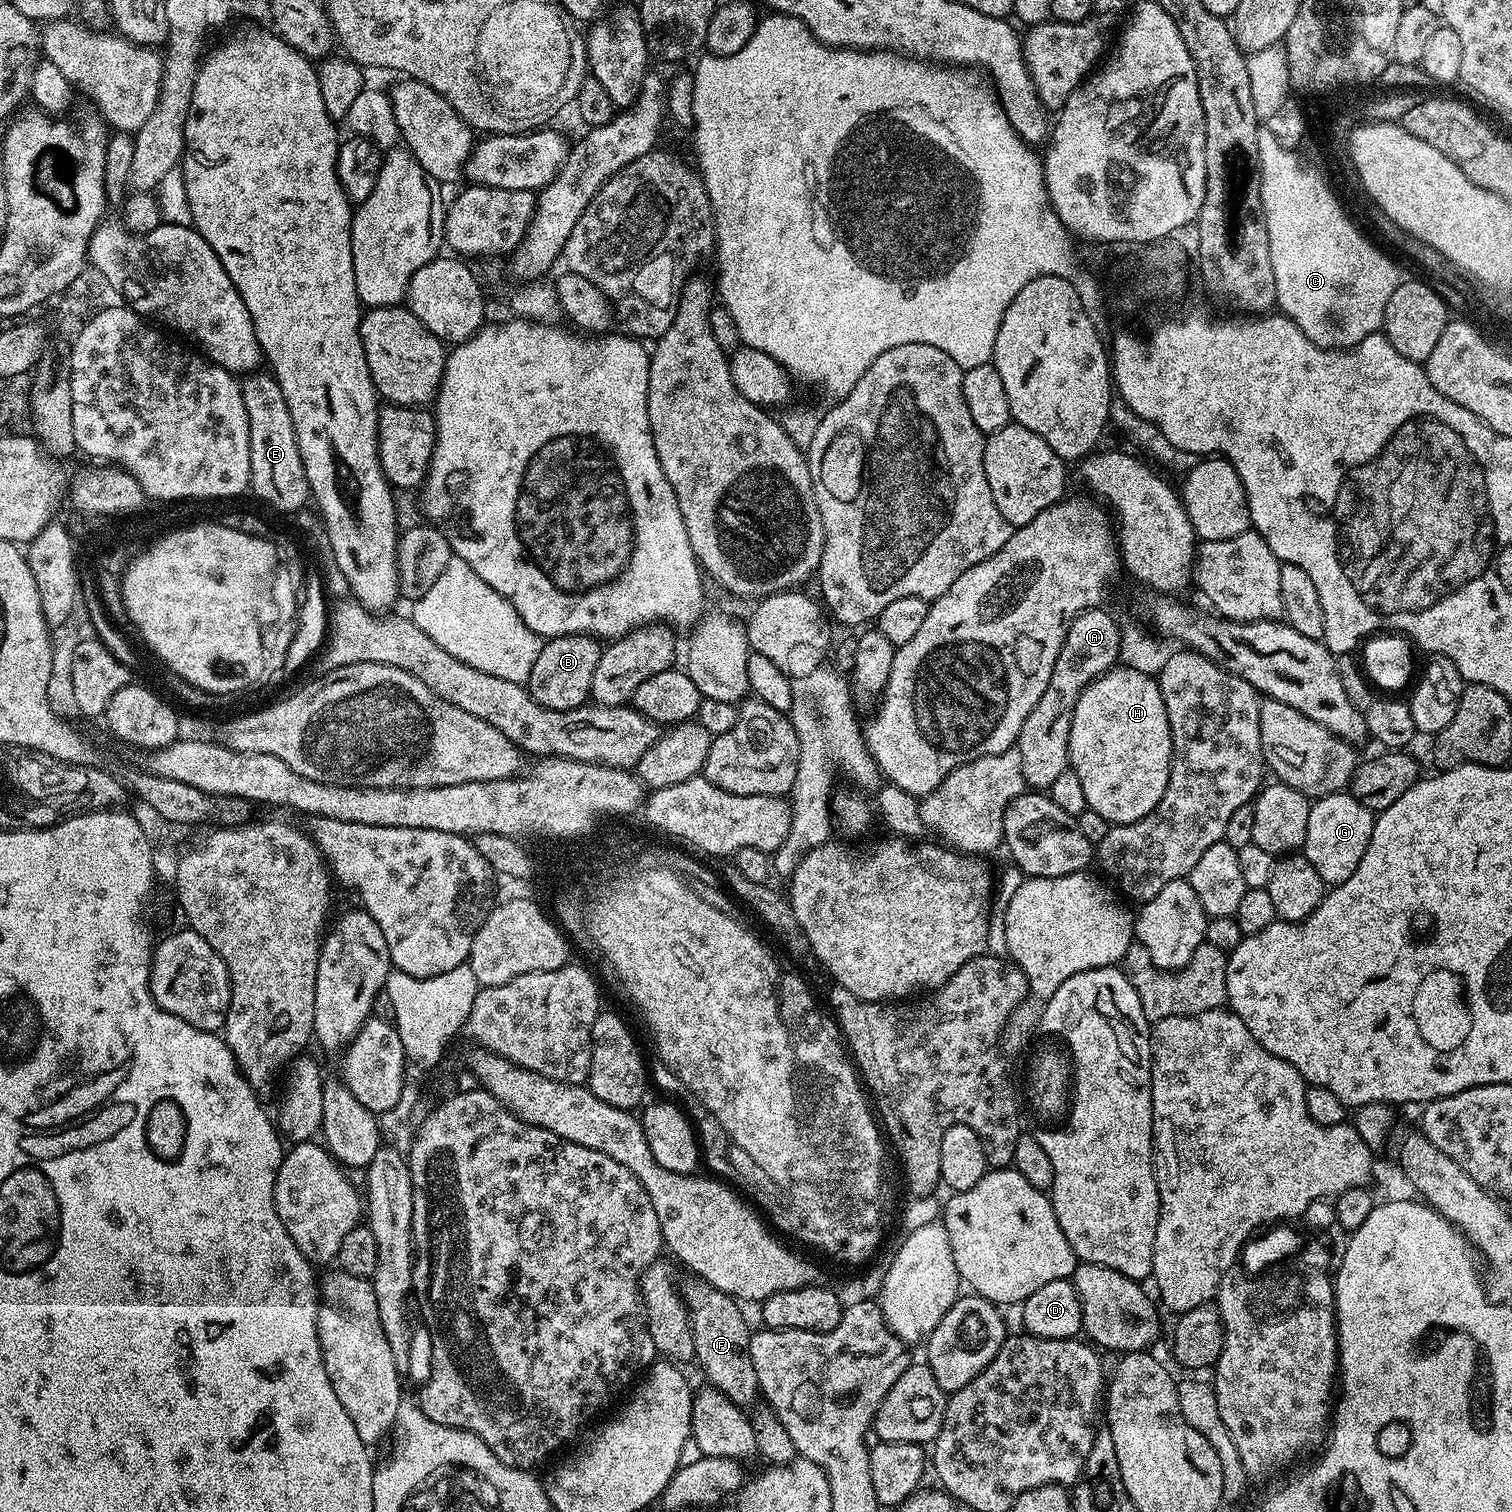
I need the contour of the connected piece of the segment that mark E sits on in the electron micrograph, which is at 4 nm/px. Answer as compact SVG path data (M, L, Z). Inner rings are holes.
M256 370L243 377L240 389L246 402L246 414L250 422L250 474L251 491L280 512L299 513L309 503L308 479L298 450L298 438L294 434L294 422L282 398L282 390L275 376L264 370Z

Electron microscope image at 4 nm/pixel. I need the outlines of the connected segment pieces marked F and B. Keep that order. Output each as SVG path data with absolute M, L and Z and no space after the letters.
M697 1279L692 1283L696 1284L683 1285L682 1295L684 1305L688 1308L688 1319L692 1322L694 1350L696 1351L695 1363L700 1363L700 1368L704 1371L705 1378L708 1379L705 1381L724 1394L730 1402L741 1406L755 1405L760 1396L760 1387L758 1386L758 1374L754 1374L754 1362L750 1358L750 1338L753 1329L748 1328L748 1320L744 1317L743 1310L740 1309L743 1307L733 1297L710 1286L705 1280Z
M554 636L545 639L526 685L534 702L550 710L574 710L589 703L594 669L598 666L601 651L601 641L595 636Z

